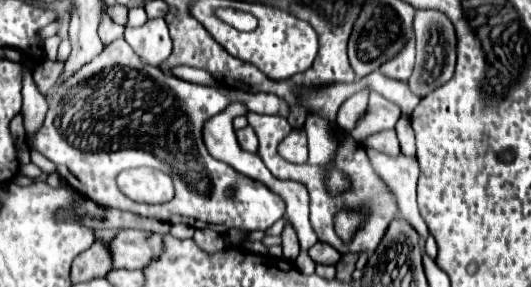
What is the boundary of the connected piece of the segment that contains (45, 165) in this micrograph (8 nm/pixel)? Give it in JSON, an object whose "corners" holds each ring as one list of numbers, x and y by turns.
{"corners":[[29,148,29,150,31,150,31,162,33,162,33,164,37,164,43,172,51,174,51,172,53,172,53,164,51,164,51,162,41,154,41,152,35,152,33,148]]}

